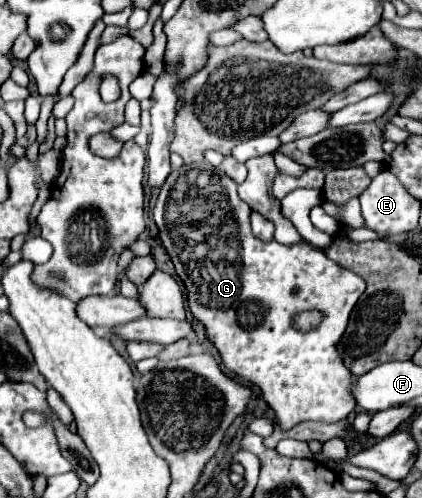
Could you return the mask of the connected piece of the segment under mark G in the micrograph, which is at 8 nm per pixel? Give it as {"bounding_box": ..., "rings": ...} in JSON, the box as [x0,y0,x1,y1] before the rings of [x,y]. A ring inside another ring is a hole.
{"bounding_box":[153,163,365,431],"rings":[[[209,163],[183,165],[171,171],[163,183],[153,207],[153,219],[159,227],[159,239],[175,265],[175,273],[185,285],[189,311],[205,327],[207,337],[221,353],[223,365],[247,383],[259,387],[263,401],[281,419],[281,429],[289,431],[303,421],[337,423],[347,419],[355,401],[349,397],[353,375],[337,357],[335,345],[345,331],[351,309],[365,291],[365,281],[329,261],[325,253],[305,241],[295,245],[281,245],[277,241],[261,241],[251,233],[251,209],[237,195],[237,183],[231,181],[221,169]],[[305,309],[325,311],[327,317],[315,331],[299,333],[287,329],[287,321]]]}

